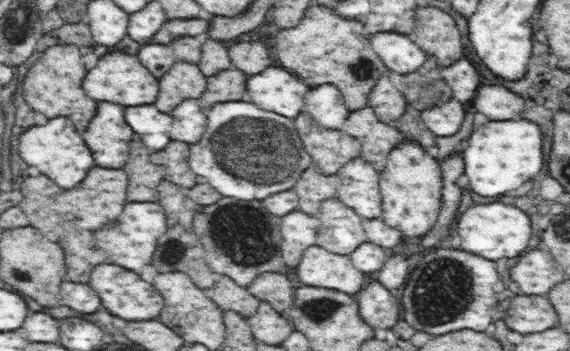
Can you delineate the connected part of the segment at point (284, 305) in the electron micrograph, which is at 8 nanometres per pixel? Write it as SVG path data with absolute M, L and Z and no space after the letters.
M264 272L252 284L247 286L252 296L271 303L276 312L290 309L294 299L294 290L290 280L277 272Z

